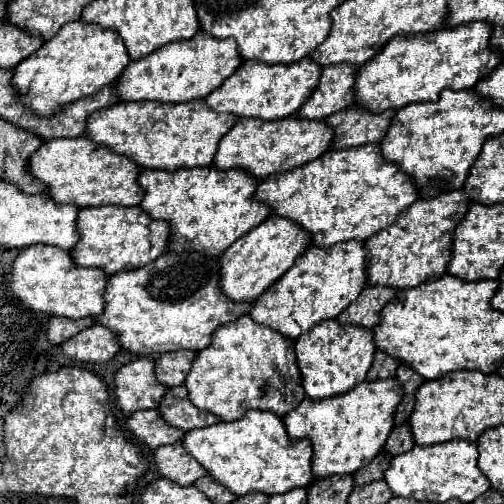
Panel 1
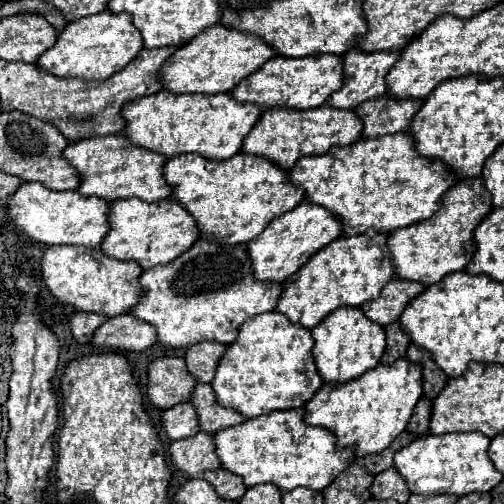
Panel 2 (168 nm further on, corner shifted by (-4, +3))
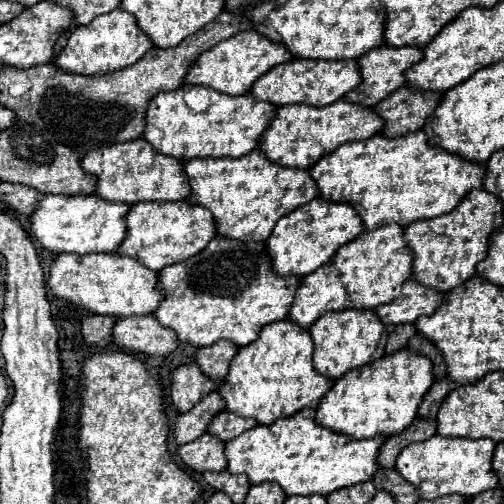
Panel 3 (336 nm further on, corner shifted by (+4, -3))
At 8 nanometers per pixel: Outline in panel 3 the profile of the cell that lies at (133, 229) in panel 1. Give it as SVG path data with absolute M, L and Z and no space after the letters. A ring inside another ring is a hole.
M138 202L128 214L128 236L120 244L120 256L132 256L146 268L160 272L164 266L182 262L198 254L216 236L214 216L208 208L190 202Z

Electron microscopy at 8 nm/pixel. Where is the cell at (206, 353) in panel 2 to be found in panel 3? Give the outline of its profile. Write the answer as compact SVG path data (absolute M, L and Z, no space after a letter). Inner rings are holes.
M220 340L212 346L200 348L198 356L196 356L196 362L202 368L202 372L208 374L208 378L222 380L222 378L226 378L230 362L236 356L236 352L238 352L238 346L234 342Z

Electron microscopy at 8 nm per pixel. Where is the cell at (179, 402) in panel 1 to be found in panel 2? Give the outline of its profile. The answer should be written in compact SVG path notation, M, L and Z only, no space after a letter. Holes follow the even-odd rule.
M196 384L194 392L190 396L190 404L194 406L194 410L198 414L200 430L204 430L204 432L216 432L216 430L244 422L244 416L236 414L236 410L222 408L216 404L212 388L208 384Z

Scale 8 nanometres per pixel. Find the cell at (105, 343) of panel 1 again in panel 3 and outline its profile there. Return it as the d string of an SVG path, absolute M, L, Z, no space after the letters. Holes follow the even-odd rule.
M154 314L120 318L114 326L114 342L120 348L146 356L170 354L180 346L176 332L162 326Z

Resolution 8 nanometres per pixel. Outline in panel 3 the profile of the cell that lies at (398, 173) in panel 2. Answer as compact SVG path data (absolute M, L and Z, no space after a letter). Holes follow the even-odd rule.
M424 130L406 134L406 136L396 136L396 138L376 134L368 140L346 142L344 146L336 148L332 154L320 158L320 164L310 168L310 174L316 180L320 194L328 200L350 202L362 216L366 230L380 228L382 224L390 224L390 222L396 222L402 228L406 228L416 220L428 220L440 214L448 214L458 206L458 202L470 190L482 188L484 172L486 172L486 164L464 160L462 156L452 154L440 146L432 146Z

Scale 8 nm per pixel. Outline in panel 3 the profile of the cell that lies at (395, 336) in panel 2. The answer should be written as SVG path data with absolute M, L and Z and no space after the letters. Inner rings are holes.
M392 324L386 326L388 330L388 344L386 344L386 354L392 354L396 350L402 350L408 346L408 340L416 334L414 324Z

